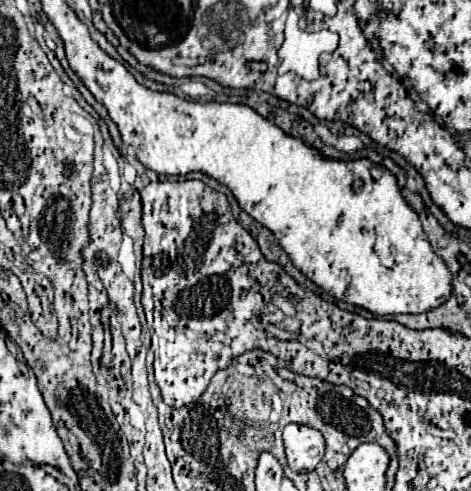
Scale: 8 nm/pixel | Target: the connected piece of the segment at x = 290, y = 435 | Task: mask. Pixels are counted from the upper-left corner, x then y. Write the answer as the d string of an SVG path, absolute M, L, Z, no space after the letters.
M289 423L283 427L283 445L287 463L293 471L313 471L323 459L323 435L307 425Z

